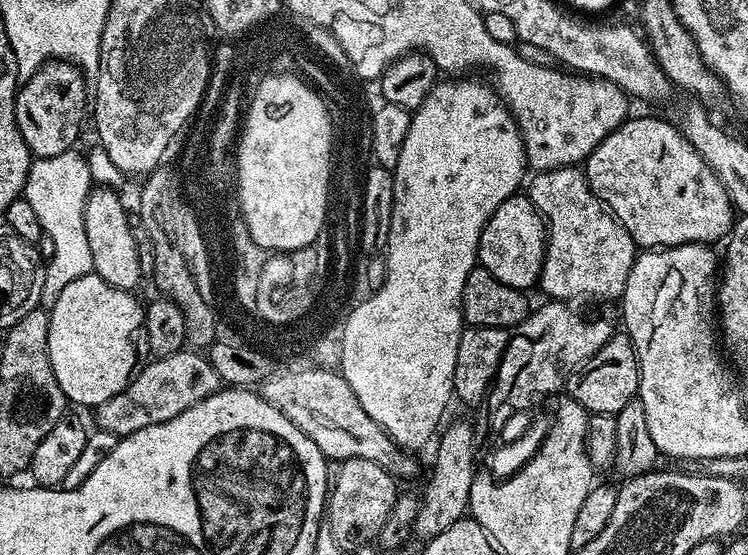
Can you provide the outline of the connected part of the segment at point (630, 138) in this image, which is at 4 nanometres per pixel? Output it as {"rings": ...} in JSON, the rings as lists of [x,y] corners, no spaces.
{"rings":[[[652,116],[625,120],[583,161],[582,171],[592,193],[607,204],[608,211],[620,221],[641,249],[673,248],[679,244],[711,245],[712,240],[723,241],[732,231],[732,200],[712,167],[704,161],[702,154],[698,154],[698,150],[694,150],[694,146],[690,146],[675,123],[667,124]]]}

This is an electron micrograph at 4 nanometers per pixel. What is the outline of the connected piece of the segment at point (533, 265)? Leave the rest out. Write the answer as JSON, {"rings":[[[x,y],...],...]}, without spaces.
{"rings":[[[517,194],[506,198],[498,210],[486,222],[482,230],[480,248],[476,252],[479,267],[485,268],[498,282],[521,290],[537,287],[540,271],[544,265],[546,225],[539,210],[533,206],[527,195]]]}

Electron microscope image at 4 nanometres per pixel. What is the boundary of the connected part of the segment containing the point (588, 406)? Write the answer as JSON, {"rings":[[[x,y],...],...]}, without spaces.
{"rings":[[[613,334],[602,350],[595,352],[583,365],[582,371],[571,372],[566,381],[567,395],[577,400],[590,414],[620,412],[626,402],[637,399],[639,391],[640,363],[634,346],[624,334]]]}

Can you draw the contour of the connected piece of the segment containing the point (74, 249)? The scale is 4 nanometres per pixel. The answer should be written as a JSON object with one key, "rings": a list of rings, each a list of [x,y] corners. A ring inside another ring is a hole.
{"rings":[[[71,148],[52,157],[33,159],[27,172],[22,198],[30,203],[37,215],[41,233],[52,242],[50,260],[45,263],[42,294],[39,305],[51,310],[62,290],[76,278],[92,272],[90,242],[85,226],[85,204],[94,183],[87,157]]]}

